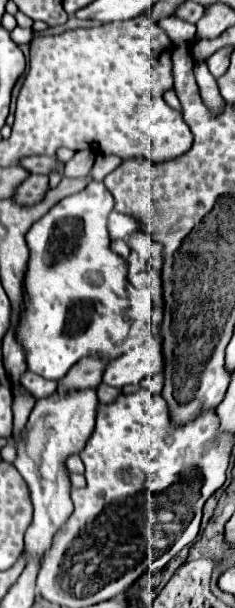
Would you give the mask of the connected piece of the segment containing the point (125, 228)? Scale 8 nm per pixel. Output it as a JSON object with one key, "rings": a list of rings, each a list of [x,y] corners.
{"rings":[[[112,212],[108,218],[108,232],[110,232],[110,240],[124,240],[128,242],[128,238],[136,232],[144,232],[144,224],[128,214],[122,212]]]}

